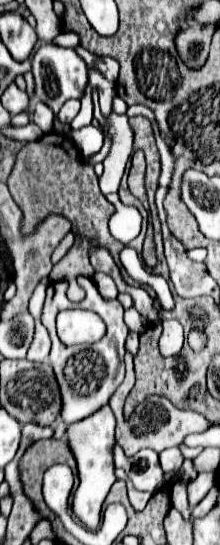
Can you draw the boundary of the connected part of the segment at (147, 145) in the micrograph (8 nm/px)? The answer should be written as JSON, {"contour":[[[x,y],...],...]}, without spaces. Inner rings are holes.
{"contour":[[[135,116],[135,118],[129,118],[133,130],[135,130],[134,147],[135,150],[143,150],[145,152],[145,158],[147,158],[147,164],[149,164],[149,176],[147,176],[147,186],[149,188],[157,188],[155,180],[157,180],[157,174],[159,174],[159,150],[155,146],[155,136],[153,136],[153,128],[151,128],[151,122],[145,118],[145,116]]]}

